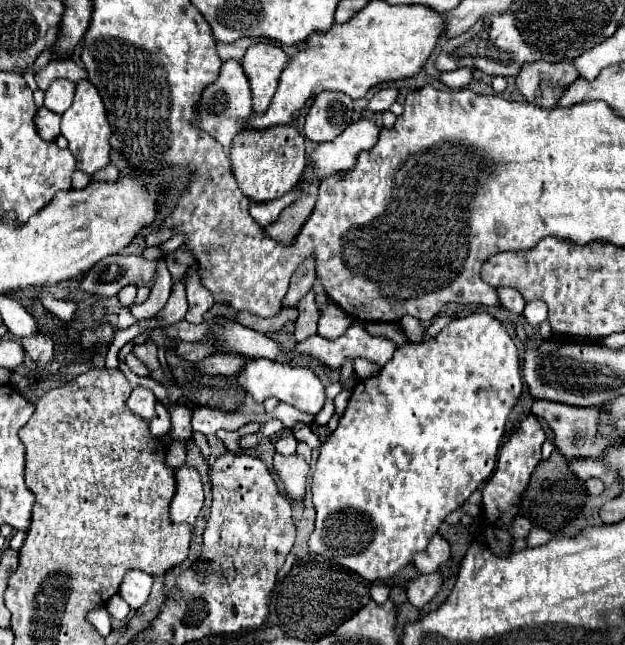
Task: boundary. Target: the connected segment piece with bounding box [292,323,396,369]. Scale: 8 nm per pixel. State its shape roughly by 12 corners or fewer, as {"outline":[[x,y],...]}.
{"outline":[[362,323],[328,341],[320,335],[300,341],[292,351],[312,355],[328,369],[356,357],[382,365],[396,345],[372,337]]}

